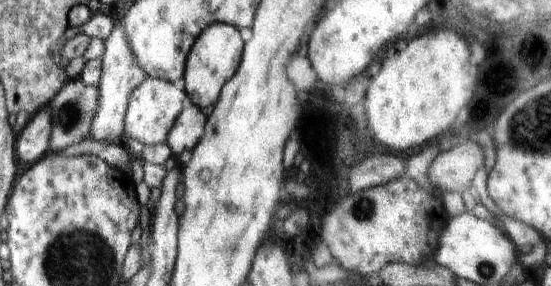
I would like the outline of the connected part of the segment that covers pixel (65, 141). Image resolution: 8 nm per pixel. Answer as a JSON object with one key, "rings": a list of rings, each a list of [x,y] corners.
{"rings":[[[79,79],[68,82],[47,106],[50,112],[48,148],[58,152],[89,137],[97,105],[97,86],[84,86]]]}

